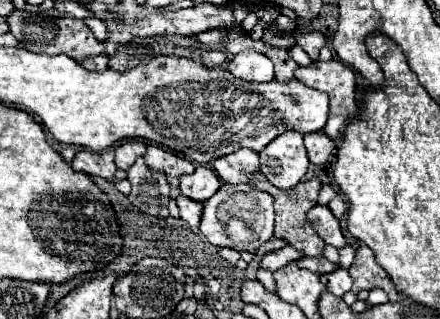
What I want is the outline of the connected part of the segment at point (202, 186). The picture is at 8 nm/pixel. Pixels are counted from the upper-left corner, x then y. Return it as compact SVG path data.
M196 166L192 174L180 178L180 194L186 198L194 198L196 202L206 202L212 194L216 194L218 188L218 176L206 166Z

